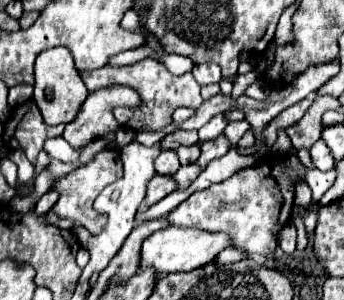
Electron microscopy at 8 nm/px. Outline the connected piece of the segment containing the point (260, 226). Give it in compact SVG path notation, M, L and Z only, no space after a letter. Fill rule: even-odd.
M297 156L261 158L261 162L255 168L241 170L225 182L211 184L209 188L195 192L181 206L177 206L167 218L171 218L173 226L201 228L207 232L227 232L233 240L233 246L249 254L267 256L277 248L277 234L289 220L289 210L281 210L283 202L291 198L291 206L293 206L293 192L297 182L287 176L283 180L273 178L275 174L283 174L283 170L277 170L277 166L283 168L285 164L293 164L297 168L301 166ZM283 214L285 214L285 220L281 220ZM275 222L277 222L277 230L275 230Z

